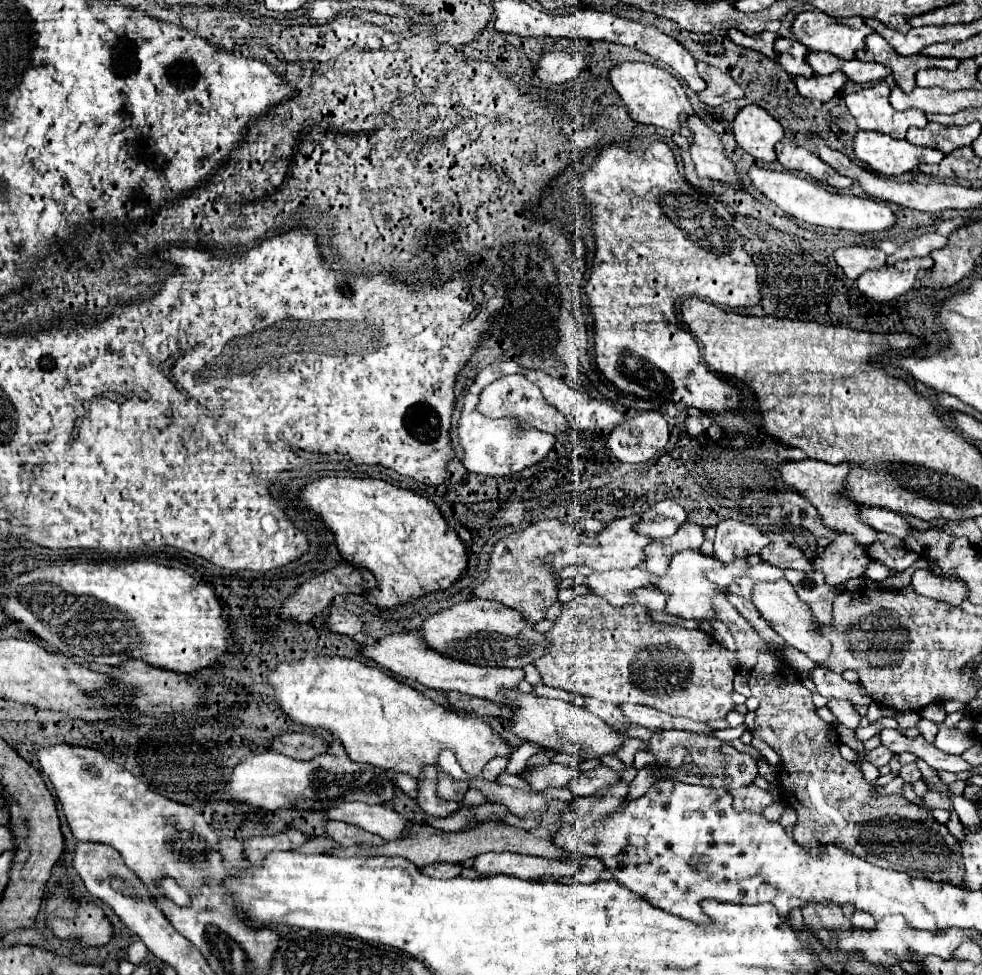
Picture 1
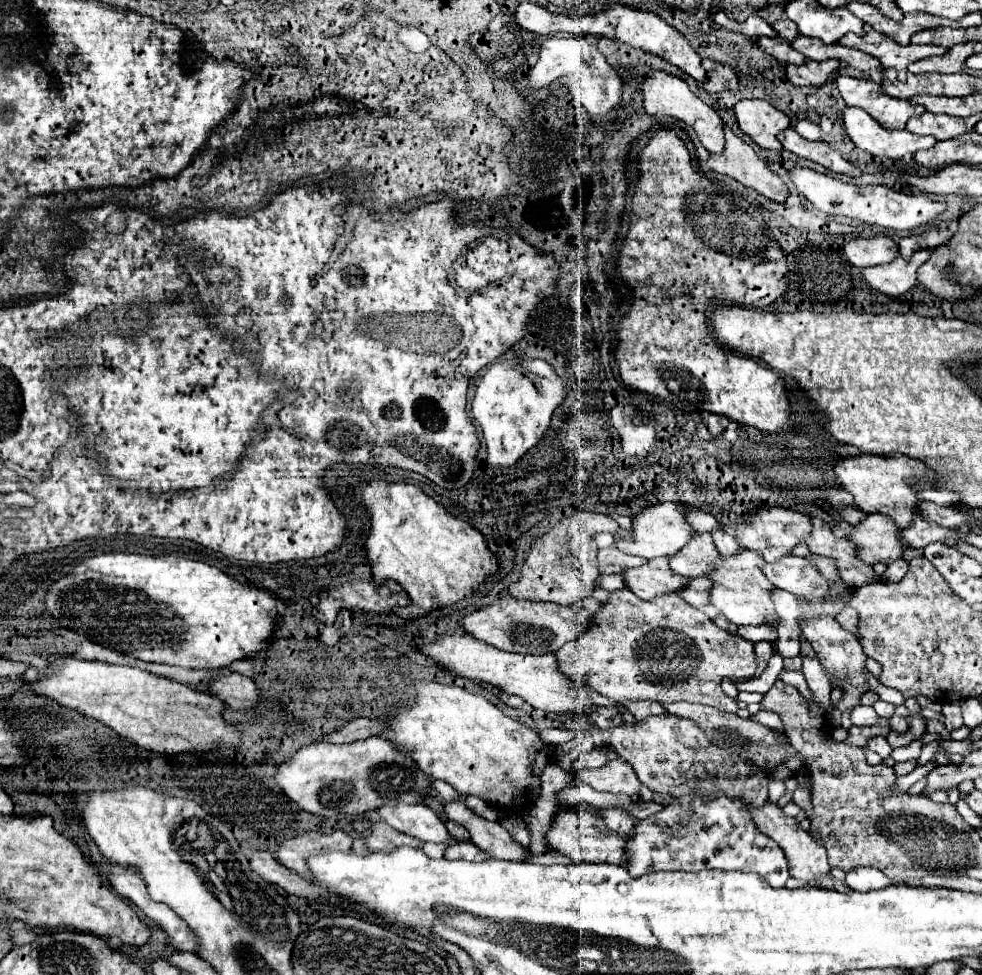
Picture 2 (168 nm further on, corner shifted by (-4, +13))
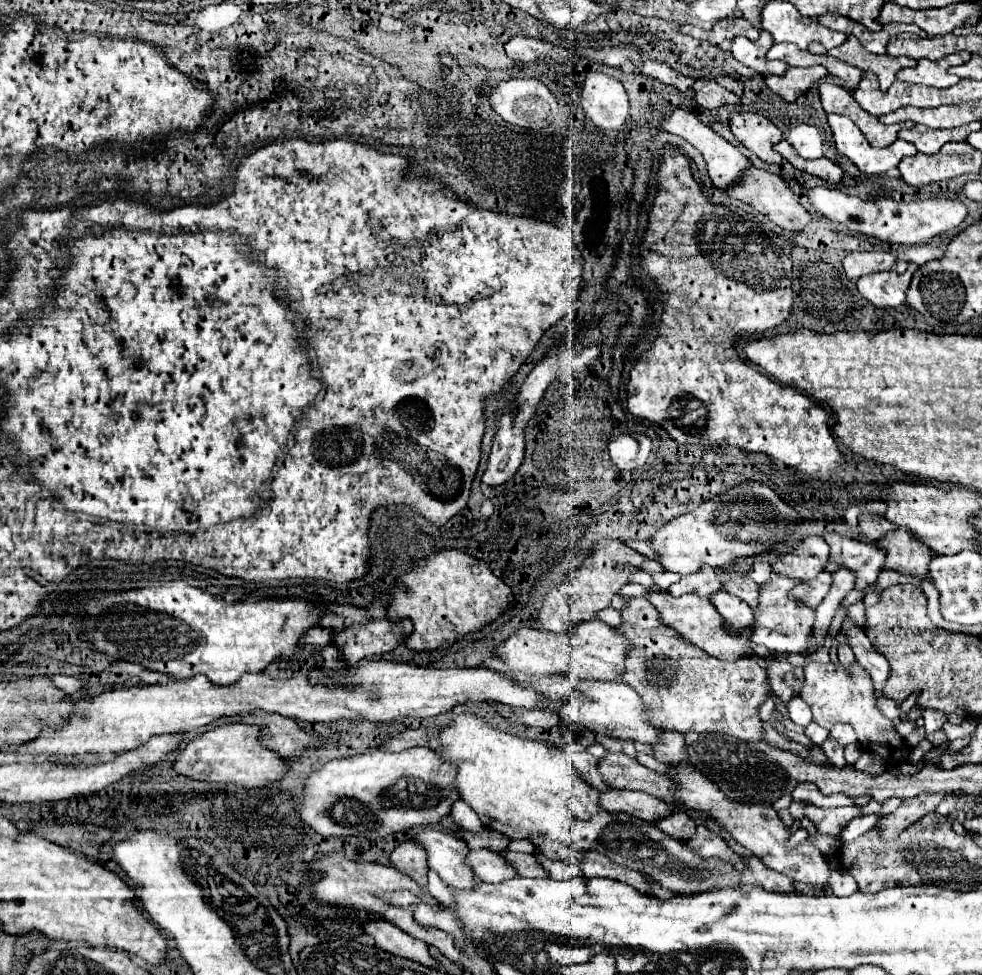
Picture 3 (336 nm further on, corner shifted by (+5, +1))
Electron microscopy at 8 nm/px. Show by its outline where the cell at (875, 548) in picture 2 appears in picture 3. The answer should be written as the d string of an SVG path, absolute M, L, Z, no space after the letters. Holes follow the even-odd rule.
M904 527L890 531L876 543L888 551L886 569L894 569L902 575L920 577L928 583L934 583L930 577L930 561L936 557L936 551L926 547L916 535Z

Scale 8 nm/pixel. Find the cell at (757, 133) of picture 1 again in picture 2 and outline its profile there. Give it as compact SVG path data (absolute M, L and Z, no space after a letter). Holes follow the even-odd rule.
M761 99L739 101L733 109L737 115L739 129L747 133L759 147L781 149L777 133L789 127L789 117L783 111Z

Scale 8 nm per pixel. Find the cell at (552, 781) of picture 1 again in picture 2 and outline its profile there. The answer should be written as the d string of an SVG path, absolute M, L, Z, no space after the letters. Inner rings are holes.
M591 751L591 753L585 753L585 755L581 755L573 763L573 773L577 775L579 771L583 771L587 767L601 767L601 765L605 765L609 761L609 757L611 757L611 753L607 753L607 751Z

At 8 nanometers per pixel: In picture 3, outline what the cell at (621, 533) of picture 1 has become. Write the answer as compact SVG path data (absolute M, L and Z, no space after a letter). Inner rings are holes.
M744 481L702 503L696 507L696 511L666 523L650 545L660 553L660 563L664 569L672 573L690 575L702 567L746 573L744 559L772 553L774 547L782 543L798 523L802 523L802 517L768 485L760 481Z

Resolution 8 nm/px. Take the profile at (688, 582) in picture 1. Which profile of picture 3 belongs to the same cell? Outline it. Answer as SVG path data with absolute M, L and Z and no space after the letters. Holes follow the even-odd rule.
M772 575L772 581L768 585L762 585L760 597L758 597L758 611L756 611L756 629L752 633L752 641L758 645L768 647L776 653L812 653L812 631L816 621L816 611L796 597L792 597L792 589L798 585L798 579L786 579Z

